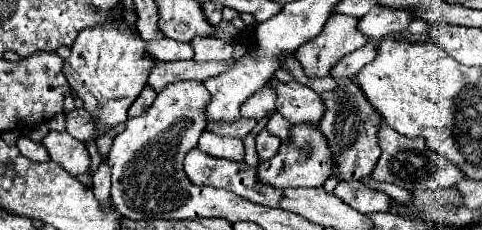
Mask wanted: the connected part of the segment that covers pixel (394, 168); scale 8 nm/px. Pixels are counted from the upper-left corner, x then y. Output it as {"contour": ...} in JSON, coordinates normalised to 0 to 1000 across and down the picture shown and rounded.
{"contour":[[[803,539],[790,548],[786,565],[786,626],[790,626],[790,687],[774,730],[770,774],[786,783],[786,791],[811,791],[824,800],[840,826],[902,826],[902,817],[932,817],[944,809],[944,791],[952,791],[961,774],[956,739],[948,739],[948,722],[932,722],[932,704],[923,704],[919,687],[911,687],[911,670],[898,670],[882,617],[873,617],[869,600],[840,600],[832,583],[824,583],[815,557],[807,557]]]}

